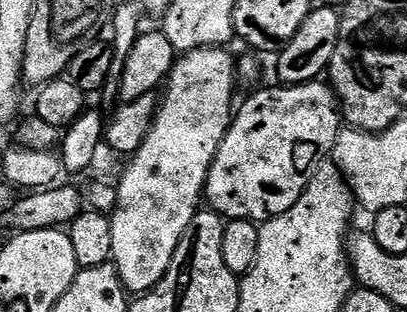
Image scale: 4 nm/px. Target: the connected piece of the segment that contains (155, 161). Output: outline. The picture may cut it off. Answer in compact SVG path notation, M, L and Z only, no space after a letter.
M224 48L190 50L177 61L163 87L160 108L150 132L136 153L131 155L129 162L132 163L118 181L117 206L111 215L114 232L112 262L129 295L147 294L160 283L162 276L166 276L170 260L174 260L174 252L190 220L194 220L197 210L201 209L204 182L234 117L232 97L238 87L238 62L228 52Z

